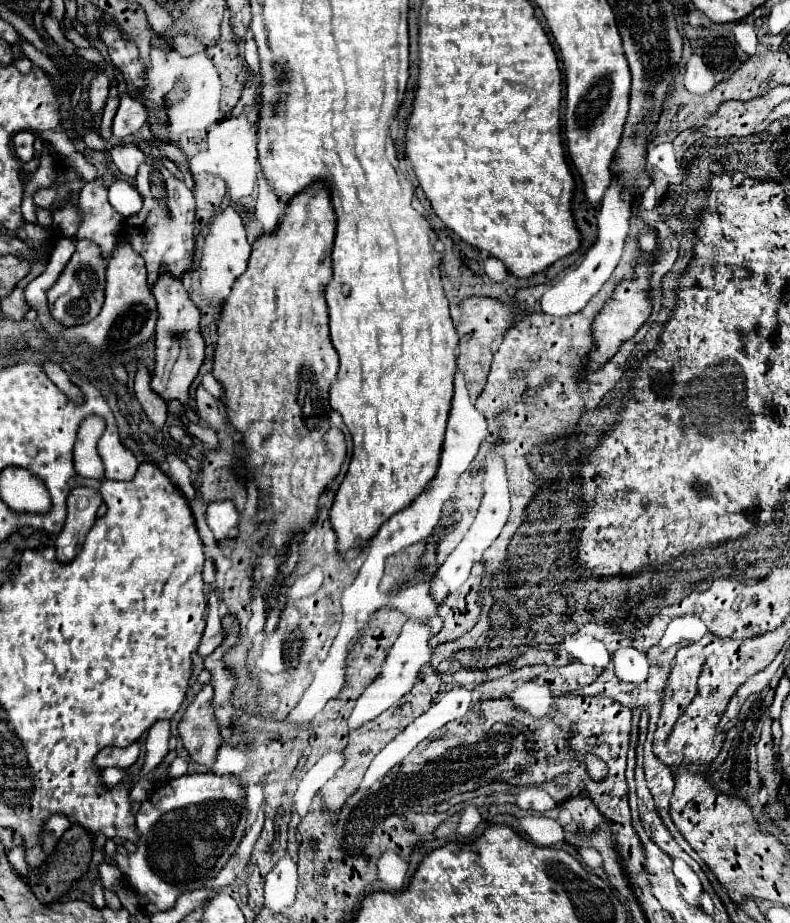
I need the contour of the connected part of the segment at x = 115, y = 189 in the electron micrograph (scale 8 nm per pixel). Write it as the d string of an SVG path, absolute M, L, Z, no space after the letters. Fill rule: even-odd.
M115 180L109 186L109 202L123 218L127 218L131 214L137 214L143 206L141 196L137 194L137 190L125 180Z

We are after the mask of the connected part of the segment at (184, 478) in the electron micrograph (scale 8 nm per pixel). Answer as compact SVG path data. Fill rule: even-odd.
M167 454L167 466L169 466L169 476L177 482L177 486L181 488L181 492L187 496L187 500L191 500L195 496L195 488L191 486L189 480L189 466L177 456L177 454Z

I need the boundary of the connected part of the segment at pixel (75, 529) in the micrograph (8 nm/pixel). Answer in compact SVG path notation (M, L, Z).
M75 486L67 498L67 520L55 540L57 558L71 560L79 554L85 534L97 520L97 508L101 506L101 494L93 488Z

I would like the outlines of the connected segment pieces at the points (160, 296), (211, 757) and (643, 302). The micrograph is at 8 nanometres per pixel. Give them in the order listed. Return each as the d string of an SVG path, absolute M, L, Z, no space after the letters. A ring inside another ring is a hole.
M165 272L159 274L153 296L157 300L159 318L155 332L155 370L151 376L151 390L159 394L165 402L177 398L187 404L189 386L193 384L205 358L205 342L199 334L199 310L191 302L181 280L175 280Z
M203 684L203 688L193 696L193 702L187 706L179 722L179 736L183 740L185 750L195 762L203 766L211 766L215 762L217 748L221 746L219 726L207 710L211 700L213 686Z
M643 230L639 234L639 264L635 268L635 280L633 282L623 282L621 286L615 288L615 296L605 304L601 314L595 318L593 324L593 336L595 336L595 350L591 352L591 364L587 370L597 370L601 362L609 360L617 350L623 340L633 338L633 334L639 330L639 326L649 318L651 314L651 300L647 296L649 290L649 264L653 262L653 252L655 252L655 232L653 230Z

